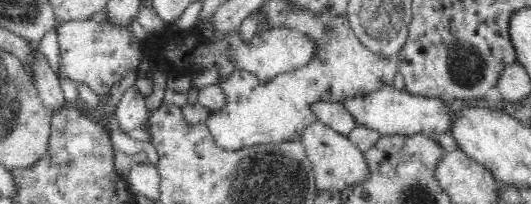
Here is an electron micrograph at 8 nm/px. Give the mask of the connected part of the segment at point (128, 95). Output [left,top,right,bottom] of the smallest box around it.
[115,85,150,133]

